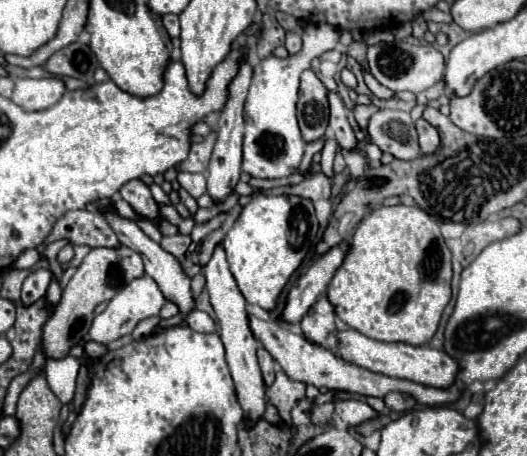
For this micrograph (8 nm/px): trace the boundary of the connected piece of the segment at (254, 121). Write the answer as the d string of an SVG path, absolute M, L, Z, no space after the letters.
M310 24L302 32L304 46L296 56L276 58L268 56L260 60L254 68L252 84L244 104L244 158L242 170L254 178L288 178L298 172L298 166L304 156L306 142L300 136L296 120L296 100L298 100L298 82L300 74L310 68L310 60L328 50L334 50L338 44L340 32L330 24Z

